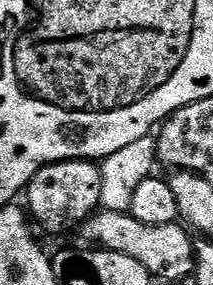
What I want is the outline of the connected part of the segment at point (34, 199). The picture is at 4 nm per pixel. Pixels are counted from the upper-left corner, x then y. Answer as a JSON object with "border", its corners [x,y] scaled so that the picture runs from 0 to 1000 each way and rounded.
{"border":[[[315,558],[300,572],[235,572],[174,600],[141,646],[122,653],[113,702],[122,698],[127,716],[117,712],[117,723],[131,730],[155,779],[164,768],[207,807],[329,811],[362,782],[366,793],[399,786],[404,772],[465,737],[469,684],[479,681],[474,632],[479,589],[455,568],[413,558]]]}

